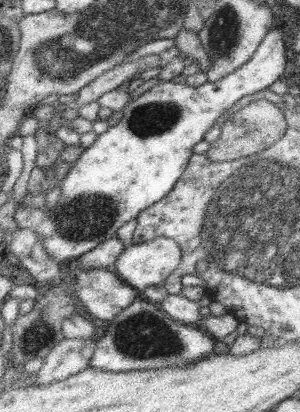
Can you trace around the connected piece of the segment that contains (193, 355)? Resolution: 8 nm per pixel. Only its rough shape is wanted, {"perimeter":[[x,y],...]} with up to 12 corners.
{"perimeter":[[141,296],[95,338],[107,372],[179,368],[214,350]]}

